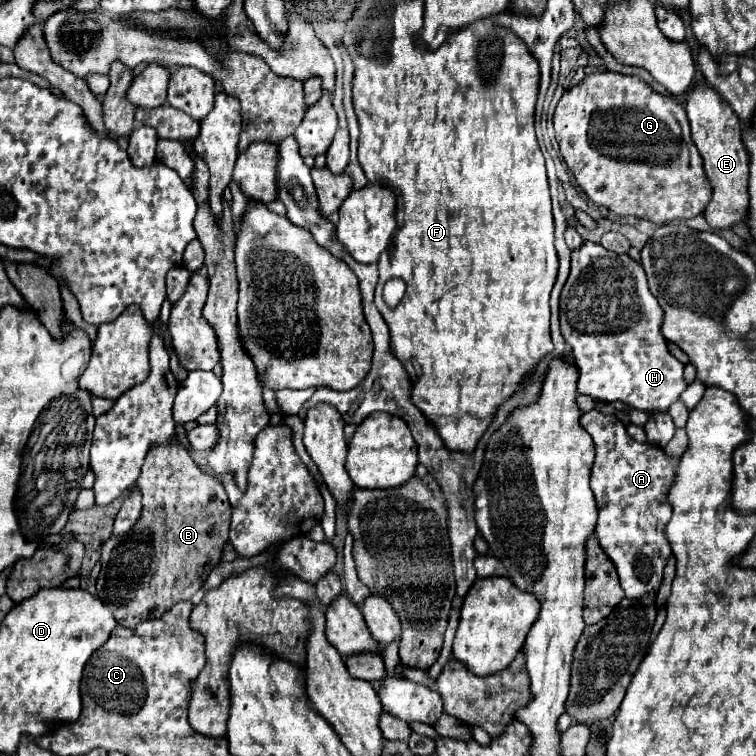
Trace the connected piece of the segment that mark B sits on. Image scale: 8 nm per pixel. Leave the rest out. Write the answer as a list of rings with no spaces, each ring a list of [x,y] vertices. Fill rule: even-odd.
[[[178,435],[170,443],[154,445],[144,461],[138,485],[144,495],[144,509],[134,527],[124,535],[112,535],[102,543],[102,573],[96,589],[106,601],[118,625],[132,627],[142,619],[164,615],[172,605],[190,601],[190,597],[204,585],[208,573],[220,563],[222,549],[228,541],[230,503],[222,483],[214,475],[204,475],[182,447]]]

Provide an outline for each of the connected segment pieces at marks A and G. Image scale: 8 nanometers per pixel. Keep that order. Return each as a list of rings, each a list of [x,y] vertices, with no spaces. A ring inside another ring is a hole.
[[[596,409],[582,413],[580,425],[592,435],[594,449],[596,449],[590,487],[594,491],[594,497],[598,503],[598,521],[594,527],[598,543],[604,549],[604,553],[612,559],[612,563],[616,565],[618,575],[620,575],[620,585],[622,585],[626,597],[642,597],[650,591],[658,591],[664,565],[666,565],[668,557],[672,555],[672,549],[670,549],[670,543],[664,535],[664,529],[666,529],[670,515],[672,515],[668,491],[670,491],[674,477],[676,477],[678,457],[668,457],[662,447],[656,447],[650,443],[640,443],[640,441],[632,439],[626,433],[626,427],[618,417],[604,415]]]
[[[594,73],[564,93],[554,111],[554,131],[560,151],[576,183],[594,203],[618,215],[634,215],[656,225],[700,215],[710,203],[712,189],[702,169],[702,157],[690,137],[684,107],[674,97],[654,93],[640,77],[620,73]]]

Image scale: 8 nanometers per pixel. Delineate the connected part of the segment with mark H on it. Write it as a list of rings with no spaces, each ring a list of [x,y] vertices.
[[[584,241],[572,251],[572,267],[568,281],[560,293],[560,331],[572,347],[574,365],[580,373],[578,393],[590,395],[596,401],[622,401],[646,413],[668,411],[668,407],[688,387],[684,381],[684,365],[666,349],[666,339],[660,333],[662,309],[646,285],[646,273],[628,255],[618,255],[604,249],[600,243]]]

